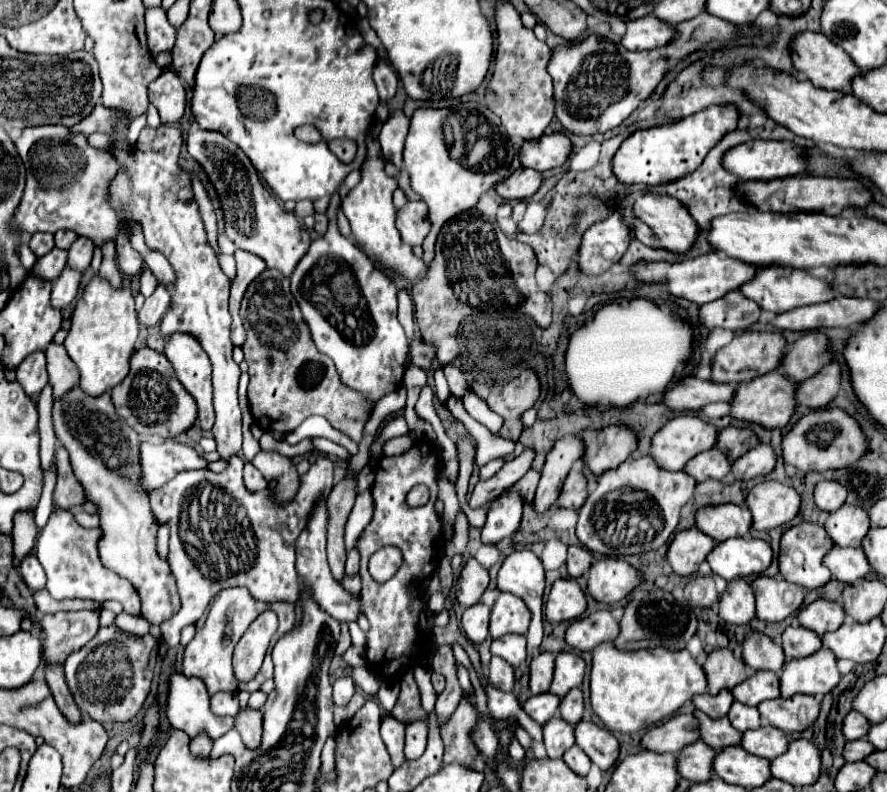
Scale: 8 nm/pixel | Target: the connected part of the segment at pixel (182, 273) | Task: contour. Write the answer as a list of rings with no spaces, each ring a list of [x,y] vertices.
[[[119,120],[117,132],[111,136],[115,138],[113,148],[121,162],[121,172],[109,186],[109,200],[119,214],[133,216],[143,226],[145,244],[165,254],[177,274],[177,284],[167,288],[173,298],[173,308],[161,320],[160,337],[147,346],[164,346],[175,332],[185,332],[197,338],[213,366],[213,438],[217,440],[221,460],[229,460],[231,456],[241,454],[241,408],[237,394],[241,370],[231,356],[231,314],[227,308],[229,280],[207,242],[189,176],[179,168],[179,152],[183,144],[181,130],[177,126],[149,128],[149,132],[139,136],[133,148],[127,146],[125,134],[127,122]]]

